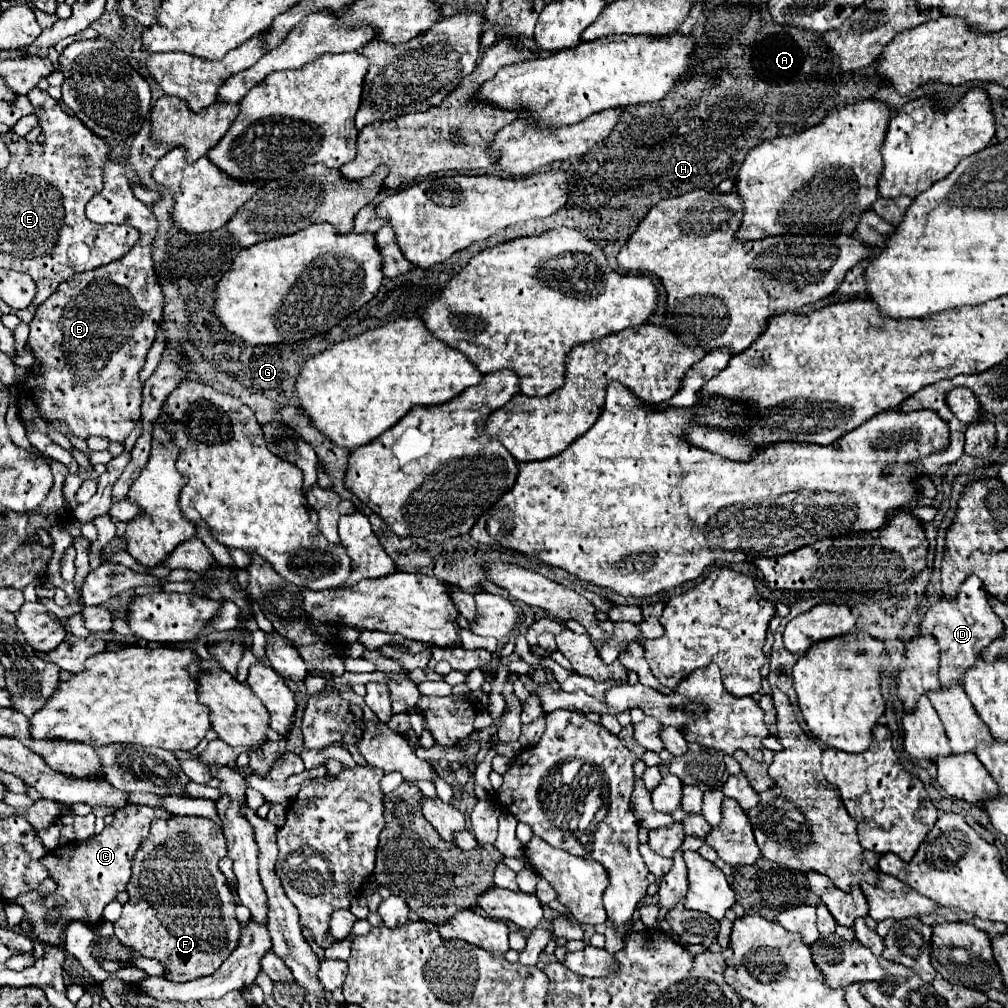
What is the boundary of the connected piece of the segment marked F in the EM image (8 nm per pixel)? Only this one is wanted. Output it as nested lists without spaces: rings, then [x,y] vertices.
[[[170,816],[154,818],[148,838],[136,850],[132,860],[132,878],[128,882],[130,902],[124,904],[122,916],[114,922],[116,938],[140,952],[142,956],[160,960],[168,974],[168,980],[188,982],[200,976],[214,974],[224,958],[232,954],[240,940],[240,924],[236,920],[236,902],[228,886],[228,880],[218,868],[218,860],[226,856],[226,842],[222,830],[202,816]]]

